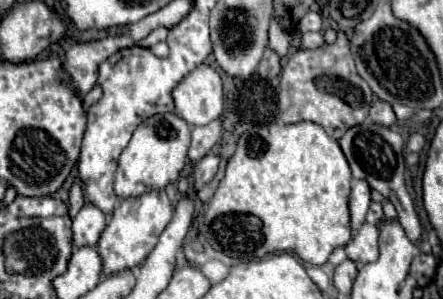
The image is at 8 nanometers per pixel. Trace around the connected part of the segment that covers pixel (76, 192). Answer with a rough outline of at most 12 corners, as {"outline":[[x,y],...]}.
{"outline":[[80,180],[70,188],[70,216],[74,218],[84,206],[84,190]]}

